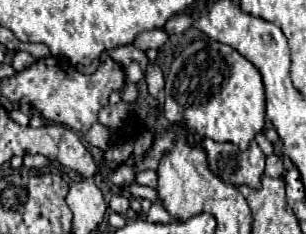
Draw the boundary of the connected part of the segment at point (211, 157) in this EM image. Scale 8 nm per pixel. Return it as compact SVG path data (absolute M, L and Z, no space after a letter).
M203 139L203 149L207 151L209 167L221 175L231 185L259 187L265 169L265 155L255 141L249 143L247 151L241 151L233 143L215 143L213 139Z

